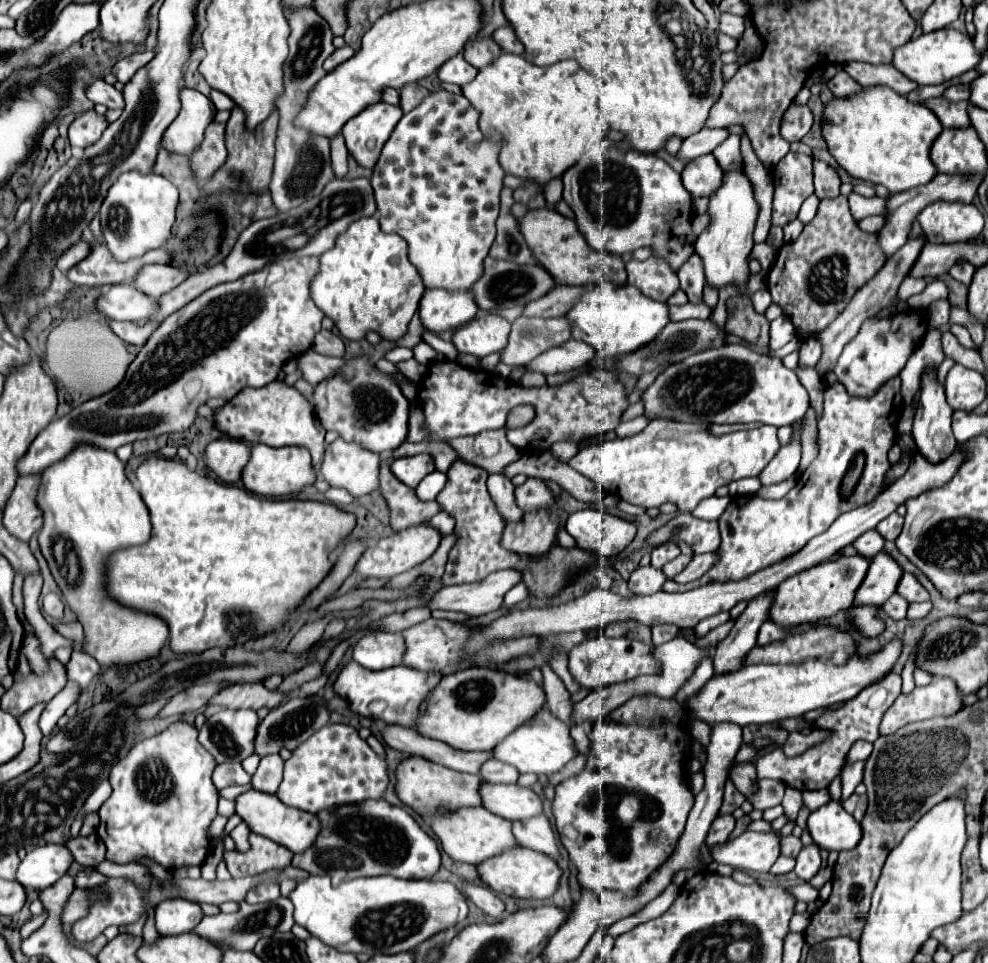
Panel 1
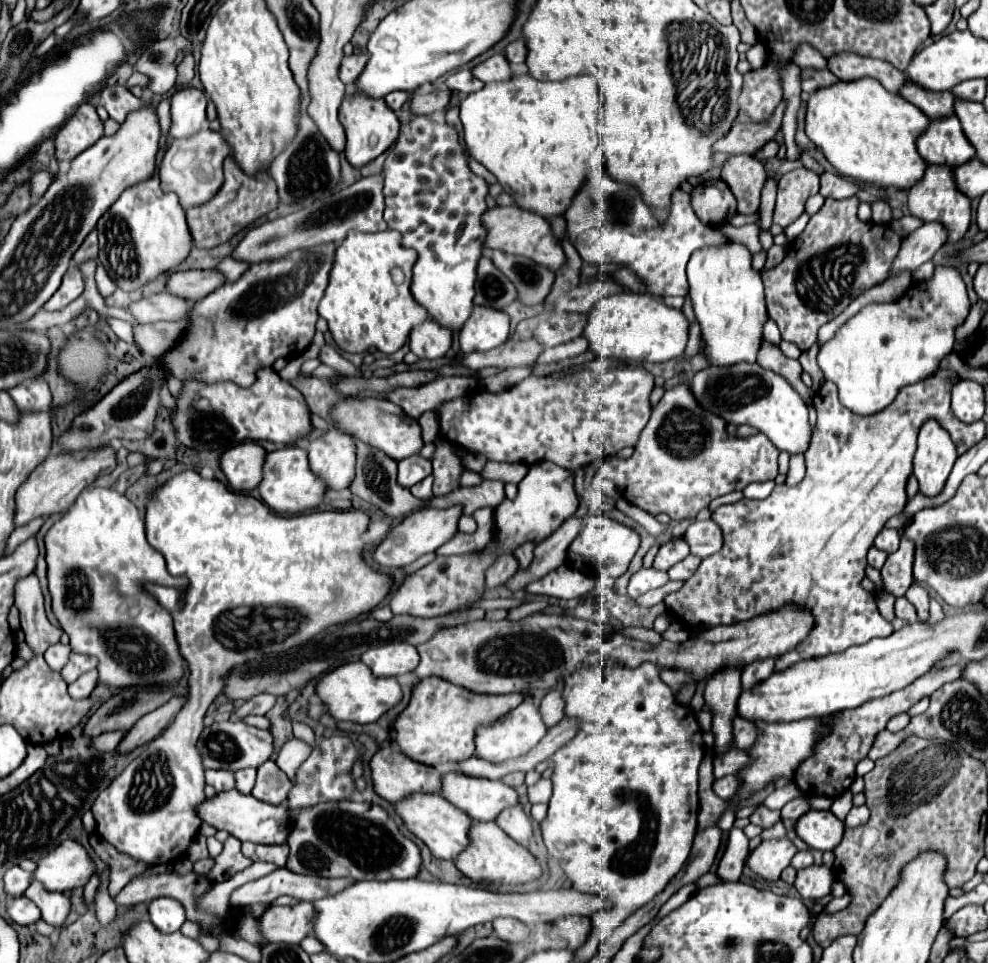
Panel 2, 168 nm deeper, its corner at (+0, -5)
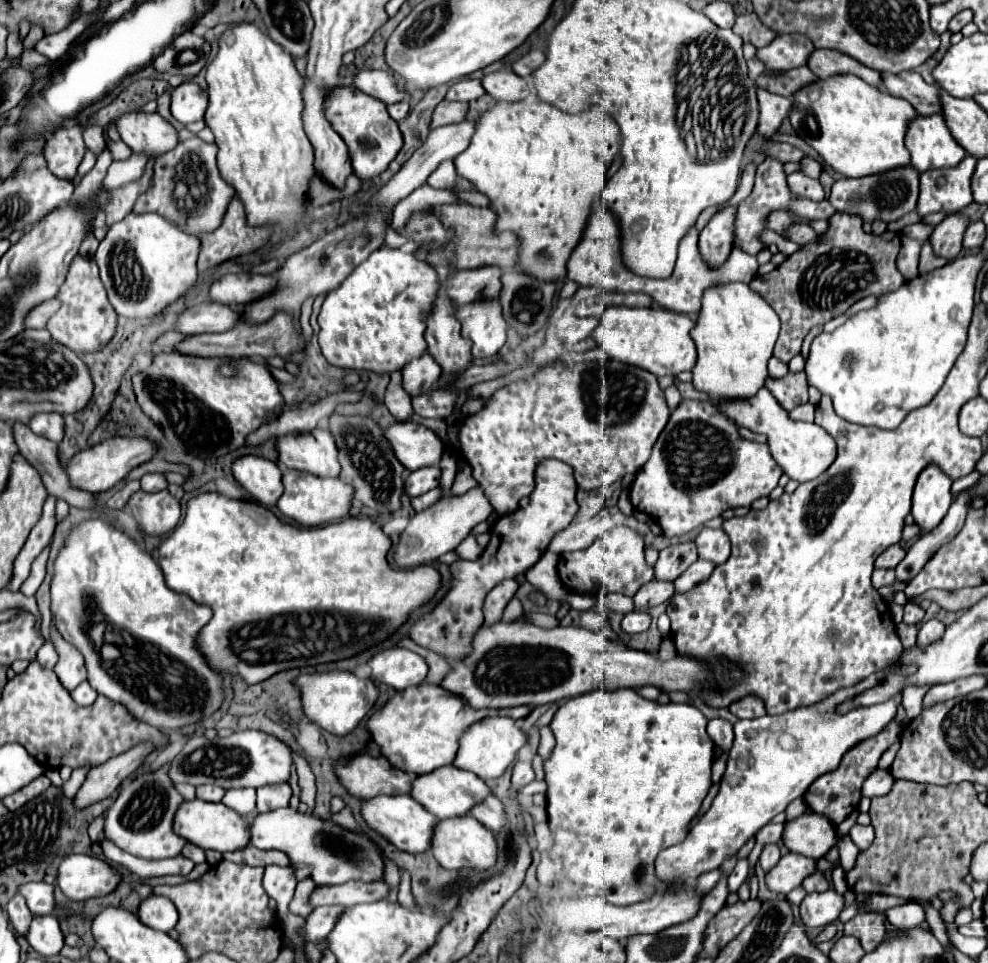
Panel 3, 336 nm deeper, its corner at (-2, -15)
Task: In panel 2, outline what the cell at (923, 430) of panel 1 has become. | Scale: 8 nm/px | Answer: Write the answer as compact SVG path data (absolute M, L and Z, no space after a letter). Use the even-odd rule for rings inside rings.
M927 421L919 431L919 443L913 457L913 475L919 481L919 493L927 497L939 495L955 459L955 445L951 437L947 437L947 431L935 425L935 421Z

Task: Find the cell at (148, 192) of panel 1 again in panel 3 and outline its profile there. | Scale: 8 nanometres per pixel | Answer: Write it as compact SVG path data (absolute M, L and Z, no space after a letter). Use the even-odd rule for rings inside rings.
M129 213L123 221L113 223L101 241L95 263L99 265L101 281L107 289L107 297L117 311L117 315L123 317L153 317L163 307L171 305L175 299L179 299L195 281L197 281L197 253L199 253L199 237L185 233L177 223L171 219L165 219L157 213Z

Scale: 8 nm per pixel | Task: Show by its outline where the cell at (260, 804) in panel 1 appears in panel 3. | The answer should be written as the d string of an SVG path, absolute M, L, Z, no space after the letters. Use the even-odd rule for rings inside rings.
M201 799L185 801L175 813L175 833L203 849L215 849L221 853L239 851L249 845L249 817L239 815L223 803L209 803Z

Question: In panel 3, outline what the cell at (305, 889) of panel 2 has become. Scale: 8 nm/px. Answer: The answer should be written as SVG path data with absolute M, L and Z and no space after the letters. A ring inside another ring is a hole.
M349 881L343 885L325 885L315 887L315 891L309 897L311 907L323 907L323 905L339 905L339 907L351 907L357 903L371 903L387 897L389 887L385 881L377 883L363 883L363 881Z

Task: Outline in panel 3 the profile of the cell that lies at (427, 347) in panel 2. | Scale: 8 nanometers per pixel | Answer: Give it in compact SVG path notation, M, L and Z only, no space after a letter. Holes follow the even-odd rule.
M425 351L421 357L409 361L403 367L403 389L415 397L425 391L429 391L441 377L439 363L433 361L429 351Z

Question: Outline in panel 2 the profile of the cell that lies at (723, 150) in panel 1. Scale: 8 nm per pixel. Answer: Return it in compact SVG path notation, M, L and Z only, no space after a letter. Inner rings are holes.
M733 155L721 167L721 177L737 197L737 213L753 215L759 211L765 169L755 157Z

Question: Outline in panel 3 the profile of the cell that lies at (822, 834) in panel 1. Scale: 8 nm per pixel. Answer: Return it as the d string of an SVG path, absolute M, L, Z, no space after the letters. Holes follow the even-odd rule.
M799 815L797 819L787 821L783 843L793 853L819 859L837 845L837 829L833 823L829 823L829 819L825 819L825 815Z

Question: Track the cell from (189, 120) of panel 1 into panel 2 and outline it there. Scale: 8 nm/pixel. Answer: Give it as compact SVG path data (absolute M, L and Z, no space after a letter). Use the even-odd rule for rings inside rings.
M193 87L179 89L171 97L173 125L169 135L173 139L195 135L207 123L205 107L207 107L207 97L201 89L193 89Z

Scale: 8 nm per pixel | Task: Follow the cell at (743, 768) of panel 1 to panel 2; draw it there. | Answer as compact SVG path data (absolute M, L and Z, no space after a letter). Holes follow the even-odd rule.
M761 805L753 815L751 815L751 823L759 825L761 829L769 829L779 821L779 811L769 811L765 805Z

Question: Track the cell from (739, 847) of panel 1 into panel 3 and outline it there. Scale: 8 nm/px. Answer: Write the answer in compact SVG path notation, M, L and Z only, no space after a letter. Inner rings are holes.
M787 853L779 863L765 873L765 883L773 893L787 895L791 889L799 887L801 881L815 871L815 861L799 853Z

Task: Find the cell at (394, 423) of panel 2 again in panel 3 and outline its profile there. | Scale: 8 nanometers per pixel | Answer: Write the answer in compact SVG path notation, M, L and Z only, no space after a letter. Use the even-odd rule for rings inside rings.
M411 421L393 423L385 427L383 433L405 469L415 471L421 467L439 465L439 459L443 455L443 443L425 425Z

